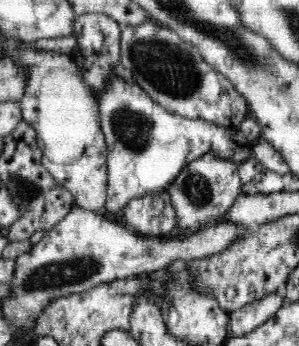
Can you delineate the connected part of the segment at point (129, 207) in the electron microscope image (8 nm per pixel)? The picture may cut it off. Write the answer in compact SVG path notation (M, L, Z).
M168 191L132 198L122 209L125 226L136 234L170 236L176 229L177 214Z

